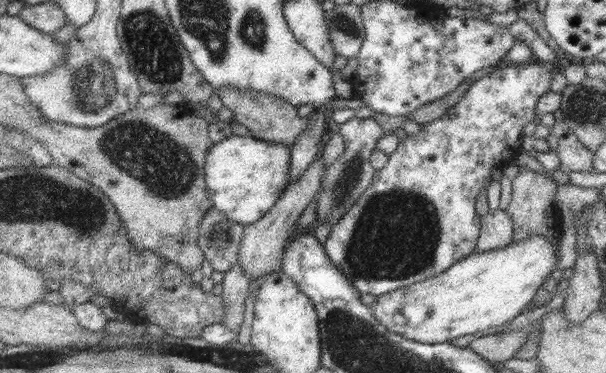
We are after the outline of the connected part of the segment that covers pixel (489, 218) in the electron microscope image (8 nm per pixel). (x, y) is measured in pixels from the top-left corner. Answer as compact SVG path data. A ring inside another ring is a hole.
M490 209L480 218L480 230L474 252L498 250L513 242L513 224L506 211Z

